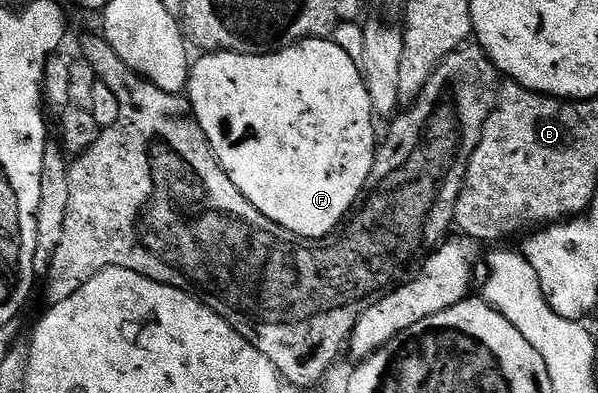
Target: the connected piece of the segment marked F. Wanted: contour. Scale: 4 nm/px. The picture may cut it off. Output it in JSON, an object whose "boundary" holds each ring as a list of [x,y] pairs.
{"boundary":[[[304,38],[302,42],[293,44],[289,48],[279,50],[275,54],[234,54],[233,52],[207,52],[203,58],[194,59],[187,76],[186,97],[191,103],[191,110],[195,119],[201,124],[201,132],[209,140],[221,168],[241,188],[241,196],[261,212],[261,216],[269,216],[273,224],[285,228],[302,238],[326,238],[336,233],[341,223],[351,213],[353,207],[360,201],[361,195],[367,189],[369,172],[373,168],[377,137],[375,138],[375,122],[377,115],[371,107],[371,97],[367,91],[367,82],[363,79],[360,63],[349,60],[346,52],[341,52],[331,38]]]}

